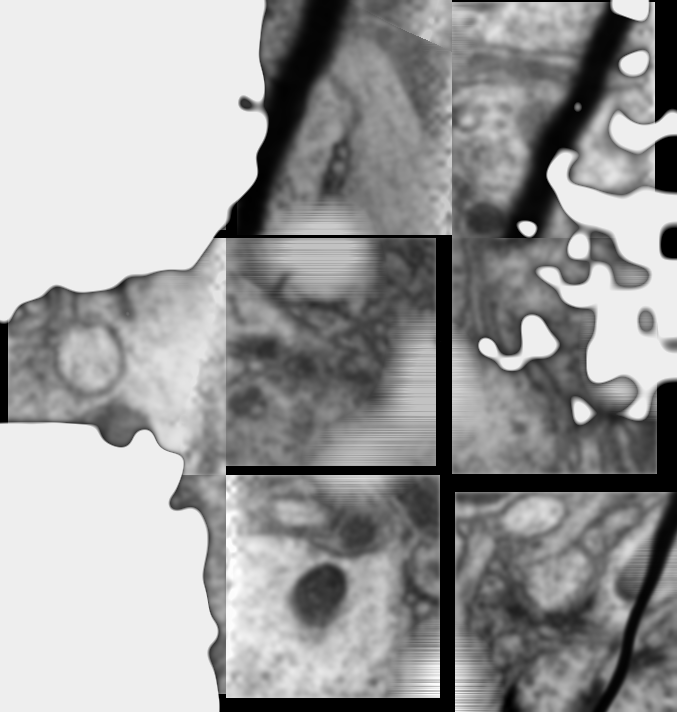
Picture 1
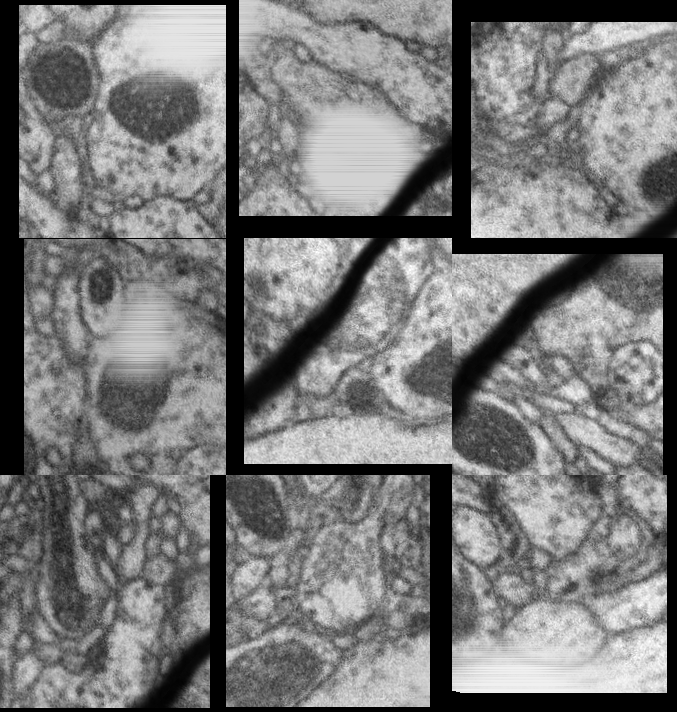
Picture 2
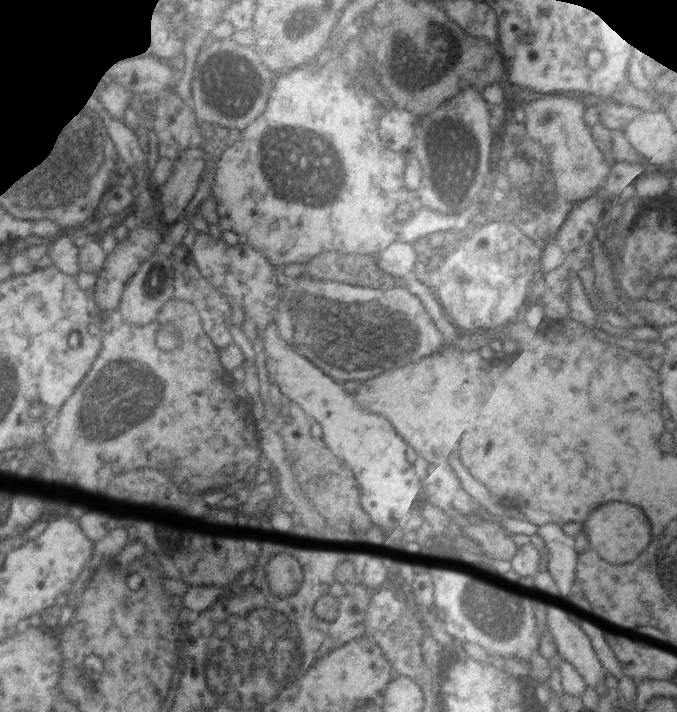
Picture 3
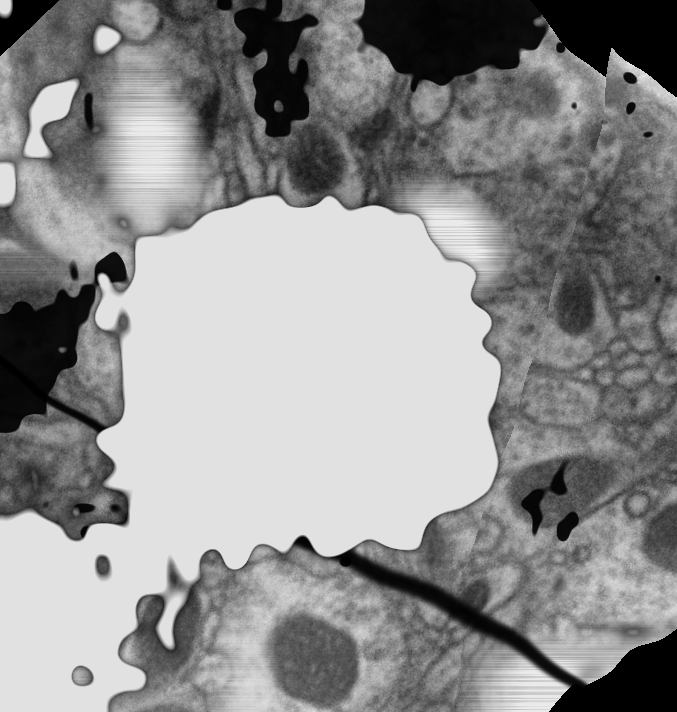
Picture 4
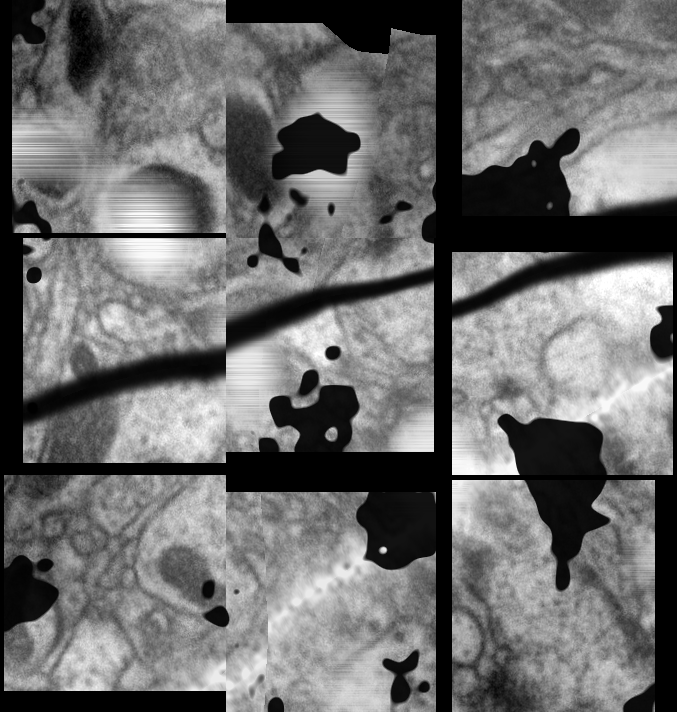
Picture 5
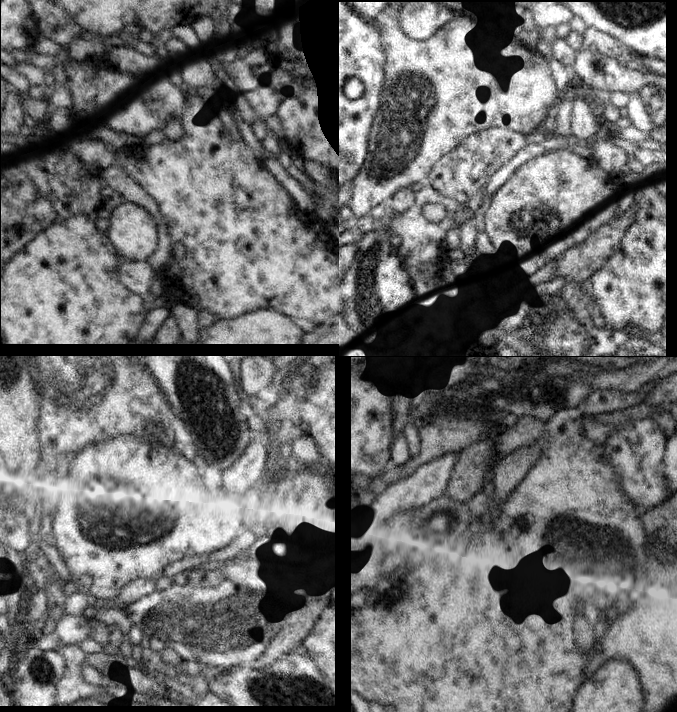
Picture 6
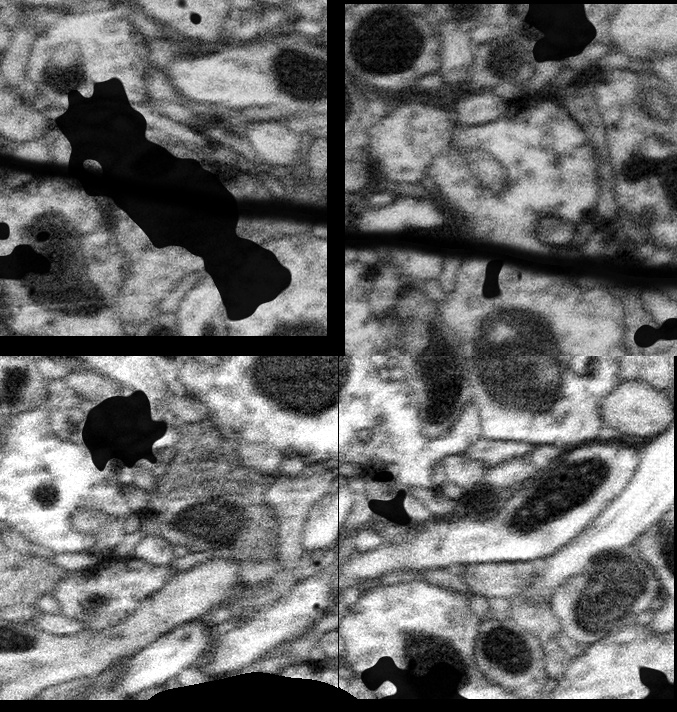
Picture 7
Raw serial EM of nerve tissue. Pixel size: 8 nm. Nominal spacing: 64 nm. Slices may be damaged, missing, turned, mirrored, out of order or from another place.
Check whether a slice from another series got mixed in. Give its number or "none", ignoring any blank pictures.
7

